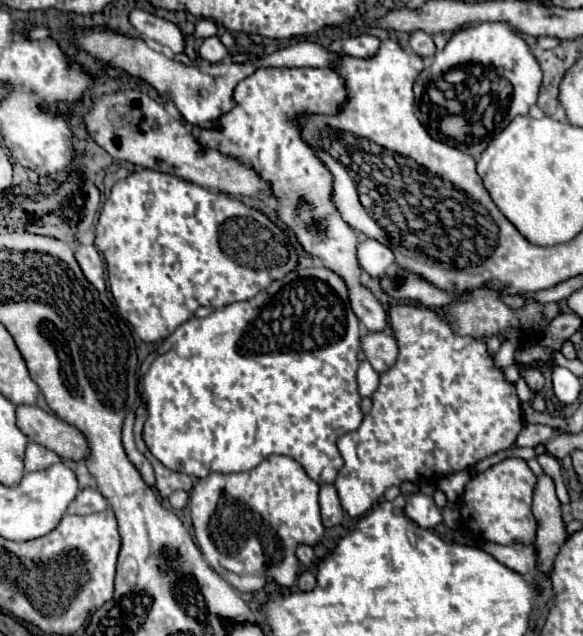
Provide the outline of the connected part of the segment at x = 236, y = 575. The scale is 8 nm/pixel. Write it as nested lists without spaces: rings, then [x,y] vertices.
[[[275,454],[249,472],[237,472],[237,474],[213,472],[207,478],[197,480],[197,484],[191,490],[189,506],[193,518],[193,532],[203,552],[203,558],[237,592],[253,594],[263,590],[267,582],[275,582],[281,588],[291,588],[301,570],[299,560],[295,556],[297,546],[299,544],[315,546],[325,534],[325,528],[321,524],[317,494],[319,494],[319,484],[305,474],[299,462],[295,462],[289,456],[275,456]]]

